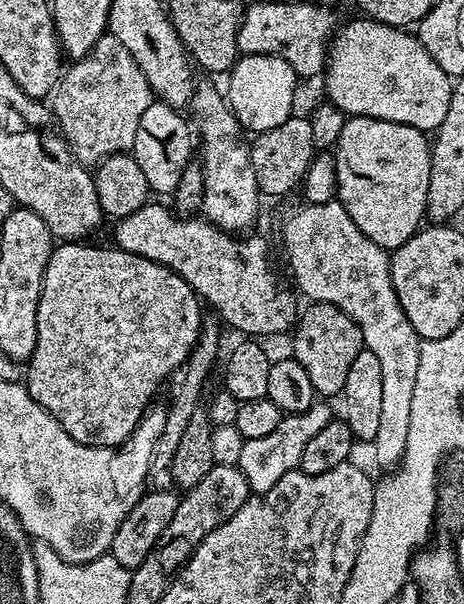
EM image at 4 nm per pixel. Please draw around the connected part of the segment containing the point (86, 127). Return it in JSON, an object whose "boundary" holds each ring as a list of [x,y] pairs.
{"boundary":[[[107,33],[83,59],[65,68],[53,99],[54,121],[74,158],[83,165],[98,165],[119,153],[133,152],[136,128],[152,101],[152,92],[140,65],[132,61],[132,53]]]}

